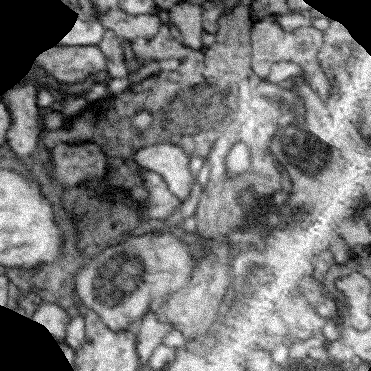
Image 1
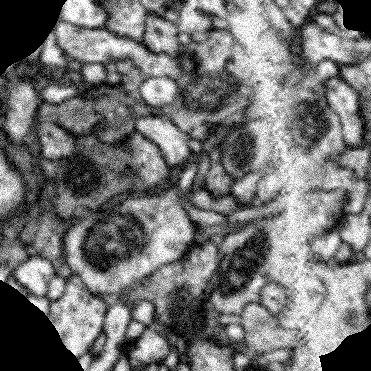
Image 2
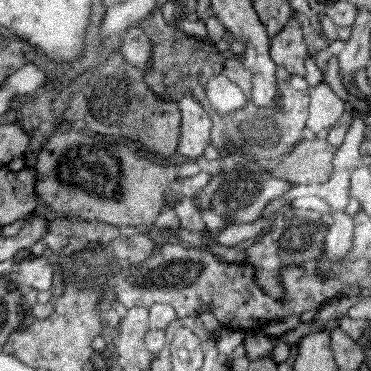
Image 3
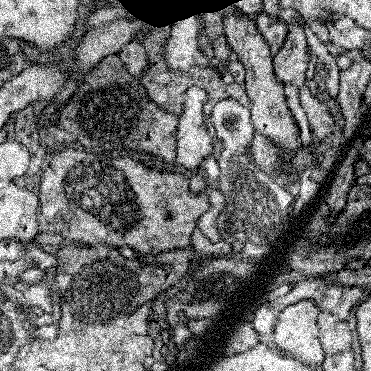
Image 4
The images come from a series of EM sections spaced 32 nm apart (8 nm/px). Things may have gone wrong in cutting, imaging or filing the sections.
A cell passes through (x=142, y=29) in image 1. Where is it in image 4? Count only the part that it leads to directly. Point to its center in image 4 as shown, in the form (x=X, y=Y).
(x=291, y=65)

